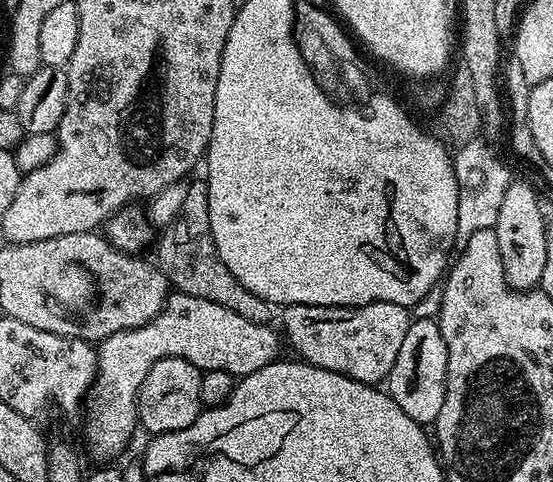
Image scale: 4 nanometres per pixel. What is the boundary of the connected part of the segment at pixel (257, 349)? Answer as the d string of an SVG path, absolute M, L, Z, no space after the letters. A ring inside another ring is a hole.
M179 291L169 292L168 302L164 310L150 319L142 327L123 329L99 342L96 354L96 381L86 398L88 414L84 417L84 437L88 440L88 449L96 457L116 457L128 445L128 440L138 430L138 414L136 400L142 387L142 379L146 379L146 371L167 357L186 359L192 366L201 371L226 371L234 379L239 379L266 367L271 361L281 356L279 332L272 330L271 324L250 323L250 319L242 319L230 307L222 307L222 303L210 303L210 299L198 299L194 295L186 295Z

